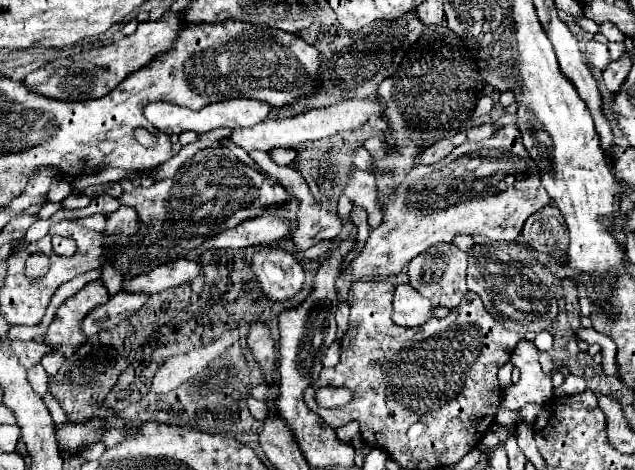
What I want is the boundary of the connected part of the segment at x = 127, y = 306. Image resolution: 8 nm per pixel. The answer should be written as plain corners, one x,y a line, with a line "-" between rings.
123,290
117,292
107,304
95,306
93,312
89,312
89,316
83,318
81,334
93,336
103,328
115,326
117,322
131,316
137,308
141,308
147,298
149,298
147,294
129,294
129,292
123,292

